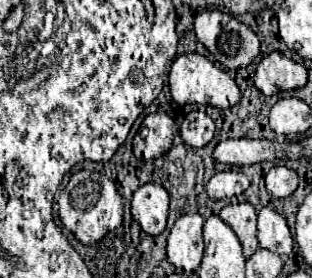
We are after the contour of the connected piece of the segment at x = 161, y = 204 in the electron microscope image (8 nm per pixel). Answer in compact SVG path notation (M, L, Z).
M158 183L140 185L132 197L132 217L148 235L160 235L168 219L168 191Z

